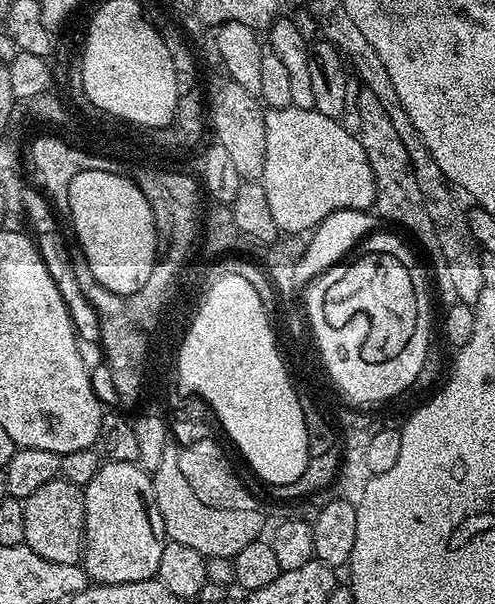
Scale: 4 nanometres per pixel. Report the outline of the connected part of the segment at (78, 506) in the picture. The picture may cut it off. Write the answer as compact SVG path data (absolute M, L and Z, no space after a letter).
M58 477L35 489L23 502L23 521L27 525L24 546L39 553L39 557L47 557L47 561L80 564L85 545L84 490Z

